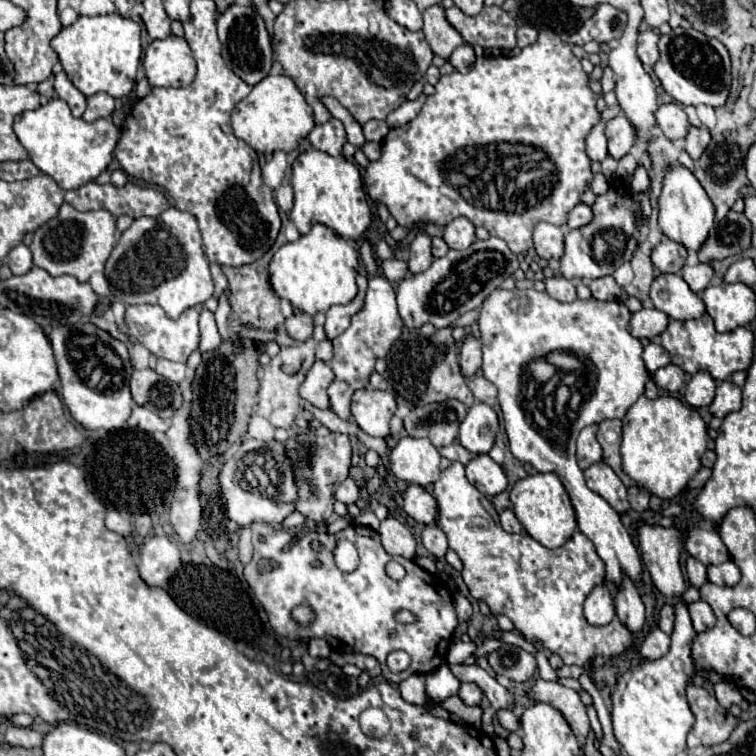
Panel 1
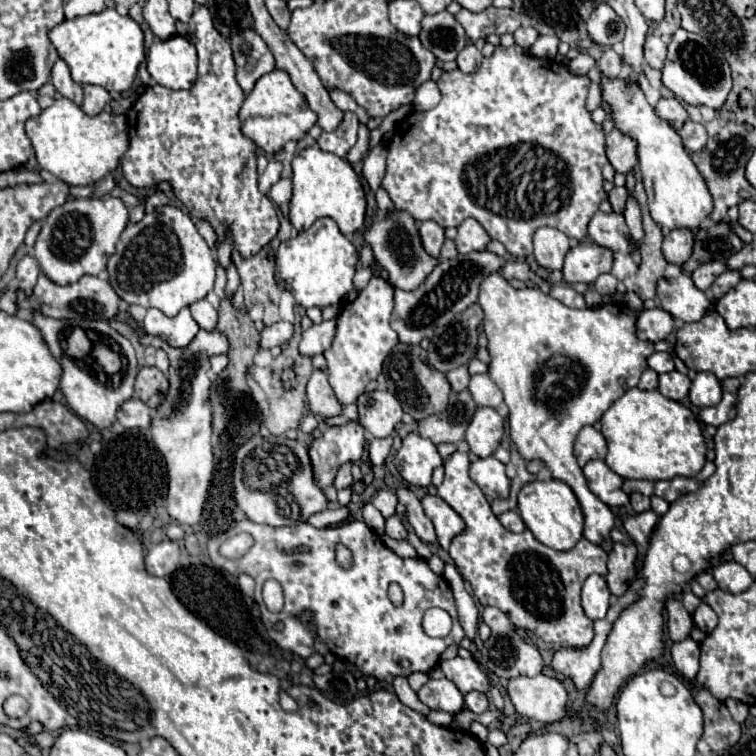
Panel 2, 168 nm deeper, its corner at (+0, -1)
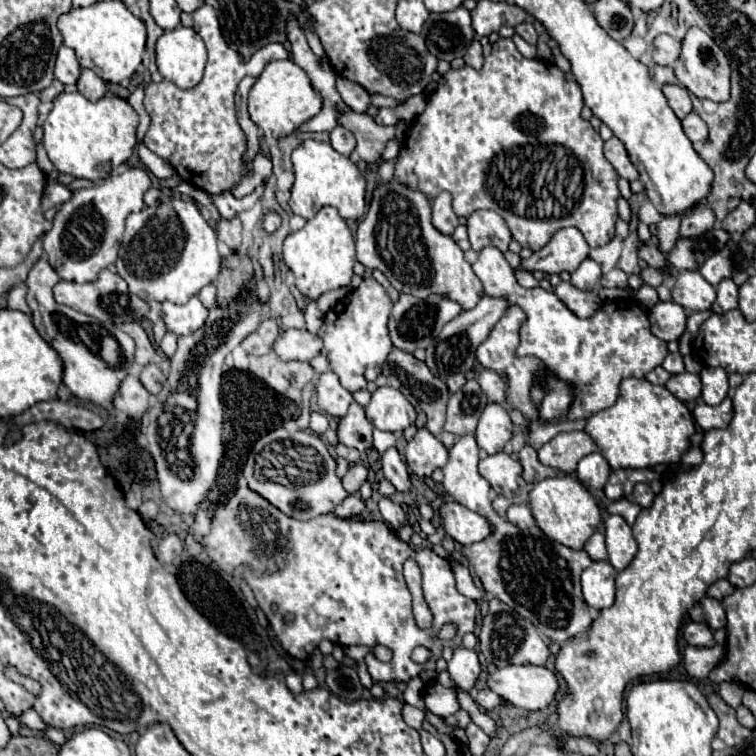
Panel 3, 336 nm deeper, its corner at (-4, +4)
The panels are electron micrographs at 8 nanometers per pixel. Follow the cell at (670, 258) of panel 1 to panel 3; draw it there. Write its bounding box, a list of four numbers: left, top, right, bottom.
[681,207,715,237]

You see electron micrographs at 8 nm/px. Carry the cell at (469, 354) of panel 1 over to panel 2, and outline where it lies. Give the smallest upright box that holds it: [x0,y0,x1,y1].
[447,366,469,392]

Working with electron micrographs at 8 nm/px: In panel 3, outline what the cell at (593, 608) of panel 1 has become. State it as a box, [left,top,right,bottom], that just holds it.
[581,561,617,609]

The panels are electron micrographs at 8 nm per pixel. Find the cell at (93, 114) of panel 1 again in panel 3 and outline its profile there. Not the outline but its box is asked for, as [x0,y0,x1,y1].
[77,69,107,101]

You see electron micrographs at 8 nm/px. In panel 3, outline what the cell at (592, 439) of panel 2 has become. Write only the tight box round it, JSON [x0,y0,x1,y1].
[539,431,599,473]

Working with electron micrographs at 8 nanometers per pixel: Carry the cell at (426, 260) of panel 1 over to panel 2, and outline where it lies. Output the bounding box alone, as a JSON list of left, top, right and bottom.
[419,222,445,258]

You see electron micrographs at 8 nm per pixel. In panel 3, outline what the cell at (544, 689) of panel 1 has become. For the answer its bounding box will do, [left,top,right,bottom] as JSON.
[487,665,559,711]

